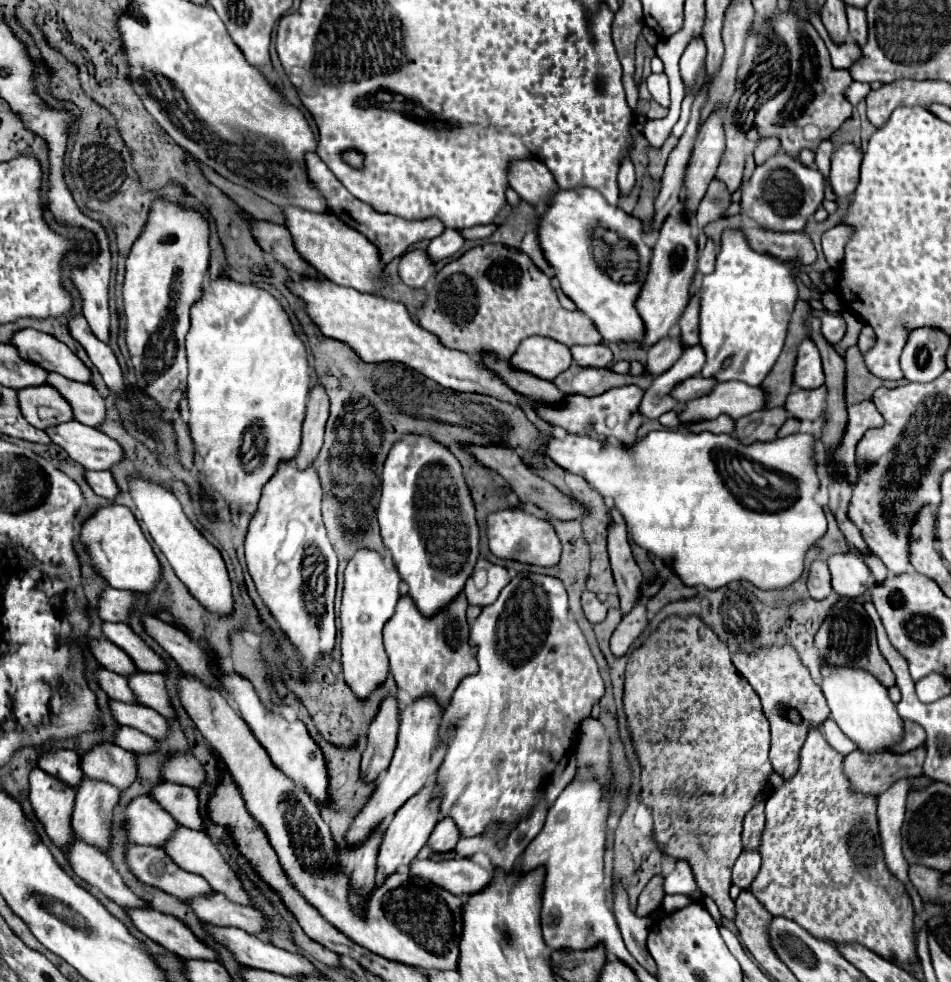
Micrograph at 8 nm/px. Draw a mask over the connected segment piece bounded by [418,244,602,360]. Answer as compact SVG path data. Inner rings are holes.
M502 244L476 246L464 252L460 258L454 258L448 264L444 264L434 278L430 296L424 308L418 312L418 318L420 318L420 326L440 336L444 346L462 350L470 356L478 356L480 352L490 350L490 352L496 352L500 358L508 360L516 352L518 344L524 338L534 334L560 340L566 346L596 344L602 340L598 328L594 328L592 320L582 310L570 312L562 308L550 276L546 276L524 252L520 252L518 248L502 246Z

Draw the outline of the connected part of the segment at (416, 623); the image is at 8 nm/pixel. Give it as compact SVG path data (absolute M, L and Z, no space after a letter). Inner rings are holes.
M464 592L432 616L424 616L408 594L400 596L396 614L384 626L384 642L396 686L408 692L412 700L432 694L444 706L452 698L456 684L464 676L476 672L476 658L468 646L470 626L466 620L466 608L468 600Z

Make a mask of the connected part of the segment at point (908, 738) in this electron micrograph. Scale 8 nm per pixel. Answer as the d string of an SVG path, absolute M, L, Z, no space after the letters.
M906 722L906 728L908 728L908 732L904 734L904 740L900 742L900 748L896 748L896 754L908 752L908 750L924 744L924 740L926 740L926 732L924 732L924 728L920 724Z

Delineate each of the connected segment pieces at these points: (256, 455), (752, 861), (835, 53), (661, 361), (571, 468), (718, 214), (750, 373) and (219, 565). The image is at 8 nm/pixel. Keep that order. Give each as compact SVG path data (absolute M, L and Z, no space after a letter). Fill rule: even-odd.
M226 274L210 278L208 288L202 288L200 298L190 310L190 332L186 336L188 354L188 406L190 406L190 432L196 452L204 460L204 494L206 510L216 506L210 502L212 492L220 492L226 506L238 502L238 510L246 514L256 512L262 486L276 472L280 460L292 460L300 446L300 430L308 400L308 360L306 348L296 334L288 312L270 294L254 284L242 284ZM248 430L250 444L244 444Z
M742 852L740 854L740 860L736 860L734 864L734 870L732 870L732 882L742 888L742 890L748 890L754 882L754 878L758 876L758 870L760 870L760 854L756 852Z
M818 14L810 15L810 23L816 26L816 30L820 32L820 36L826 40L826 46L830 50L832 56L832 66L834 68L850 68L850 64L856 62L856 58L862 56L862 50L856 42L844 42L844 44L834 44L834 40L830 38L830 34L826 32L826 28L820 24L820 16Z
M668 336L658 340L650 352L648 352L648 362L646 362L646 372L658 376L660 372L666 372L684 352L684 344L680 336Z
M660 430L648 432L644 438L638 438L632 446L624 446L620 442L602 442L592 436L576 436L566 434L564 438L548 440L546 448L548 456L562 466L564 470L582 476L602 498L606 498L622 516L628 528L628 536L646 552L660 558L666 566L672 568L676 576L686 586L704 586L708 590L718 590L734 580L746 580L760 590L788 588L796 580L800 580L804 572L806 552L826 534L828 522L824 508L814 500L820 490L820 480L816 474L814 460L814 434L790 434L784 438L776 438L772 442L752 442L744 444L730 434L714 434L700 432L694 434L690 430ZM720 450L732 450L762 464L768 470L776 470L796 478L800 486L798 500L782 510L782 512L756 512L744 508L730 490L718 480L720 466Z
M714 178L714 180L708 184L708 190L706 190L706 194L704 194L704 198L700 200L698 210L696 210L696 226L698 226L700 233L697 239L699 251L704 248L707 242L704 227L708 222L722 218L730 204L732 204L732 194L730 194L728 188L724 186L724 182L720 182L718 178Z
M726 228L720 238L716 270L710 276L704 276L700 288L700 344L706 350L706 364L702 368L702 376L716 376L720 382L742 380L752 386L762 384L762 380L772 370L784 348L796 300L798 300L798 286L796 286L794 264L790 260L782 260L772 254L766 252L762 254L752 250L742 228L736 230ZM728 356L732 356L734 360L732 366L724 370L722 362Z
M130 478L130 490L152 540L164 552L176 576L186 584L190 594L208 612L214 612L218 616L230 616L234 612L234 598L232 598L232 582L230 582L224 558L186 518L176 496L168 492L164 486L142 478Z

